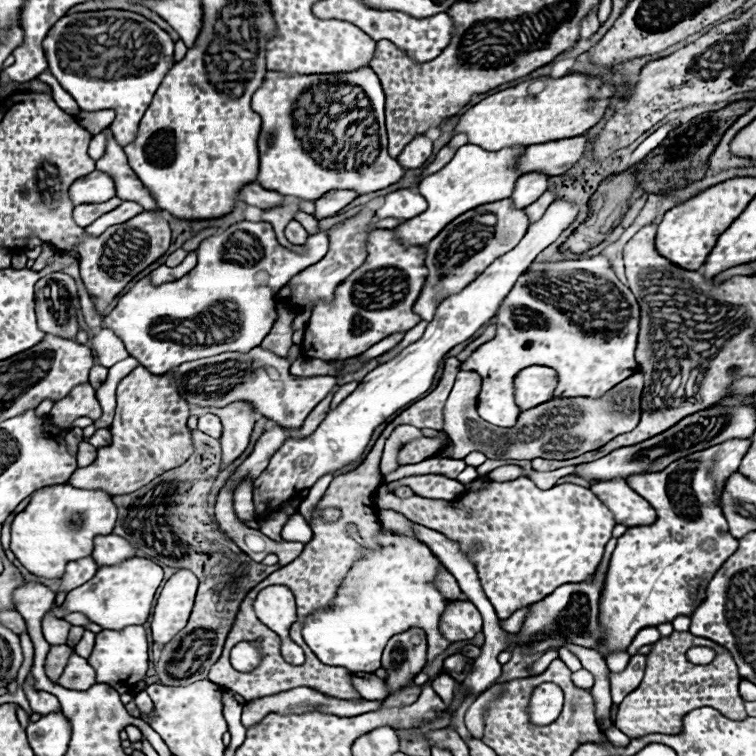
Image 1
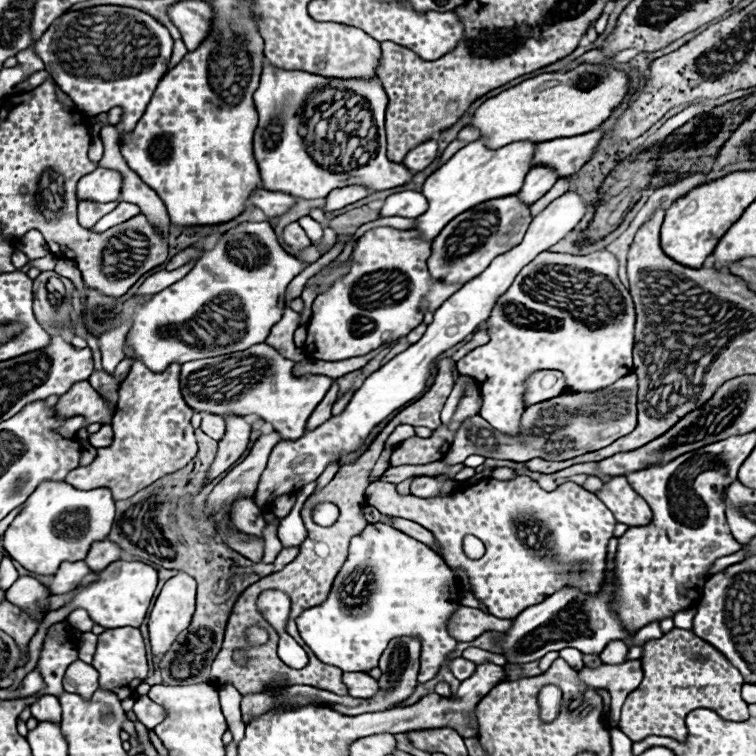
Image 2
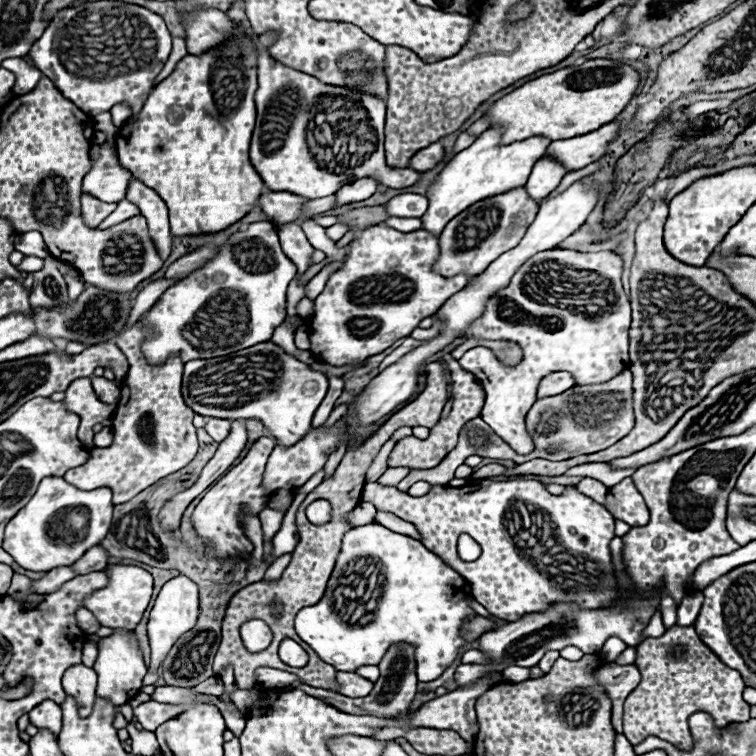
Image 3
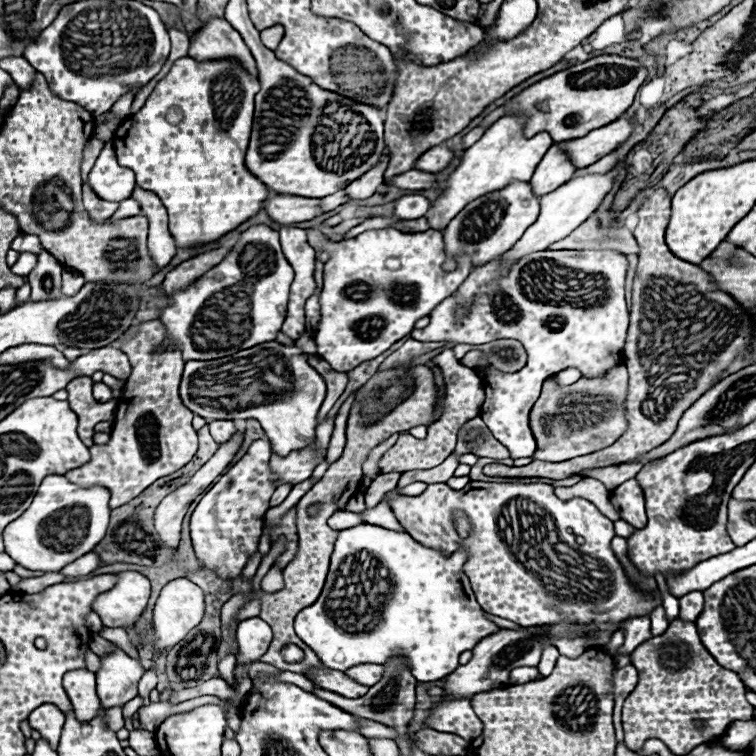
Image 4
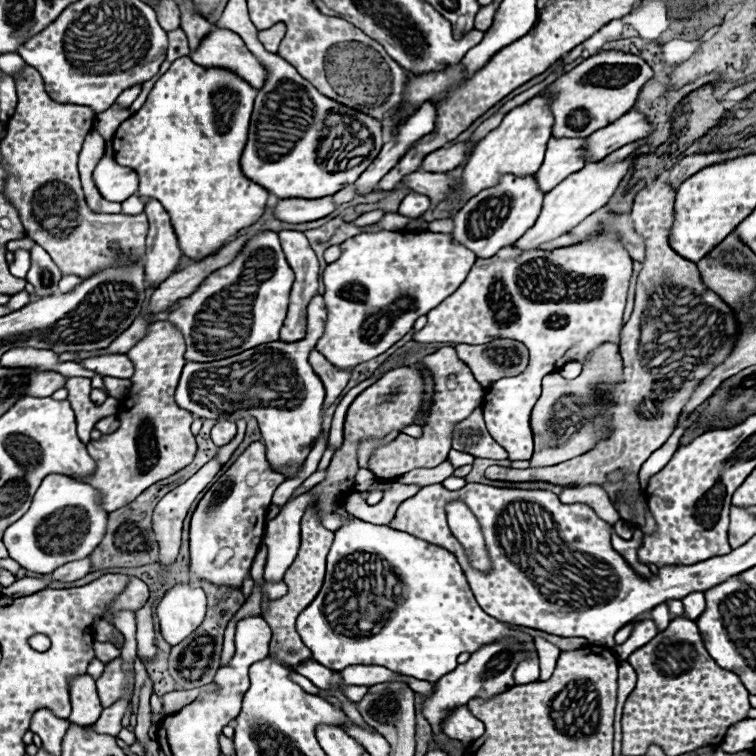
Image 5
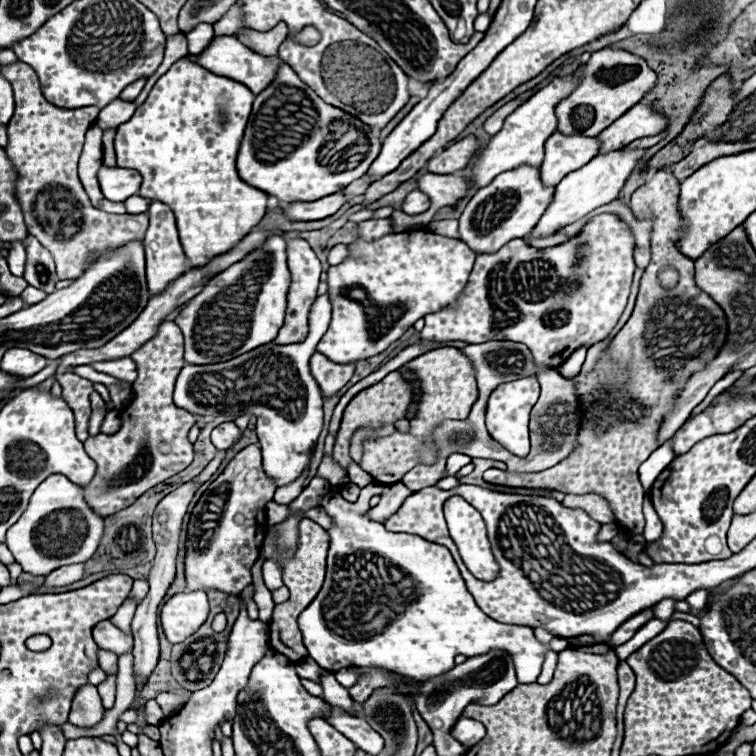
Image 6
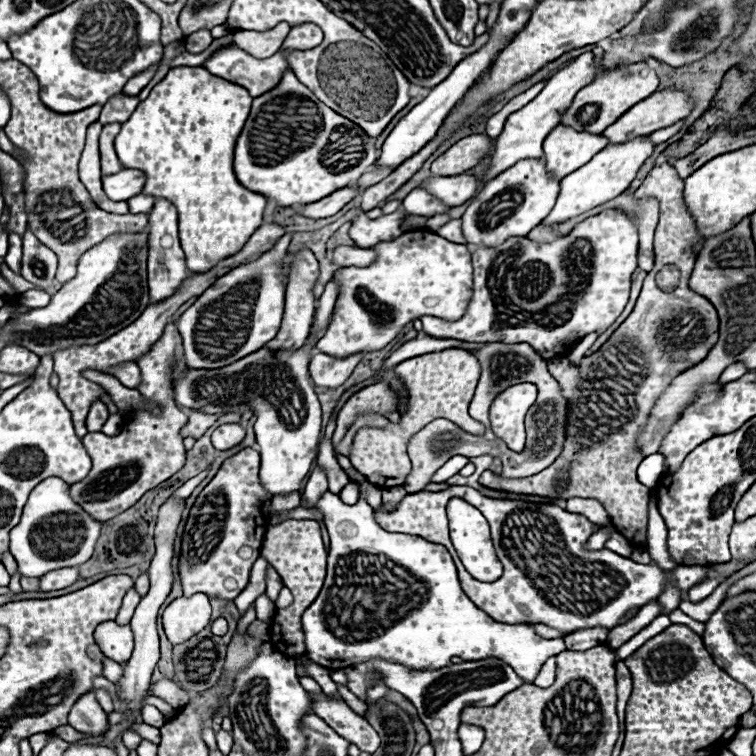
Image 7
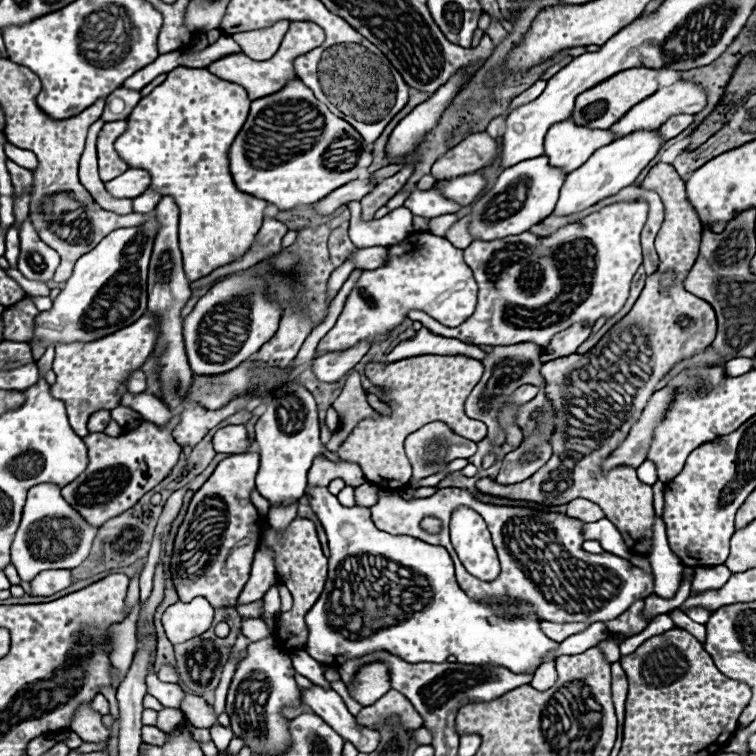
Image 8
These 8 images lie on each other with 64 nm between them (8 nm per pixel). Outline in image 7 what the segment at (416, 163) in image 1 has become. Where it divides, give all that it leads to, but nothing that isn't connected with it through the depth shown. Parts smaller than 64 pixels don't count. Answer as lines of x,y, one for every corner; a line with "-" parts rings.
486,134
466,136
432,162
432,174
434,176
462,174
474,168
488,152
490,152
490,140

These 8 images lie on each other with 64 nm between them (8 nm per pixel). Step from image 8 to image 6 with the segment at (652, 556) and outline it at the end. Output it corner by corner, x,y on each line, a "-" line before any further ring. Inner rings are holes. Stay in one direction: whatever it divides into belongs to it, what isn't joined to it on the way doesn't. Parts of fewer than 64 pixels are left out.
648,496
644,498
644,516
646,516
644,538
646,538
648,542
652,542
652,540
656,540
656,538
662,536
662,522
658,520
658,516
656,516
656,512
654,512
654,508
652,508
-
662,600
662,604
656,604
654,606
654,618
668,622
674,614
674,604
676,604
676,600

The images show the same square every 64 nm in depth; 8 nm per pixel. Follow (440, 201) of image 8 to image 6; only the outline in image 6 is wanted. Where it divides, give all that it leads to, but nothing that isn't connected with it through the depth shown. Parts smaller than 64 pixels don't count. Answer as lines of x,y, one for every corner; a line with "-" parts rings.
410,192
408,196
406,196
406,200
404,200
404,204
402,204
402,212
406,212
406,214
410,214
410,216
414,216
414,214
422,214
422,212
426,212
430,208
430,198
426,196
426,194
422,194
422,192

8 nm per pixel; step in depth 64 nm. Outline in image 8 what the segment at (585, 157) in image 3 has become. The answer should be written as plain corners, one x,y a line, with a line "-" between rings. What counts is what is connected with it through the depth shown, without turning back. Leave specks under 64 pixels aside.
680,80
680,82
672,84
672,86
656,90
652,96
638,102
634,108
630,108
630,112
626,112
626,116
622,116
622,120
618,120
616,124
610,126
610,132
614,132
616,138
622,138
622,136
628,136
634,130
656,130
672,116
700,112
704,108
704,104
706,104
706,92
700,86
692,84
692,82

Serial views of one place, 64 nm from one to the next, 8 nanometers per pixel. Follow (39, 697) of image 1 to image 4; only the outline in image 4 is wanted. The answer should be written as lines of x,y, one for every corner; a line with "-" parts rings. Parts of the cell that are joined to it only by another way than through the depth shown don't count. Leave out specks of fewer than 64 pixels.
42,704
28,716
28,722
34,730
38,730
46,740
50,740
52,748
58,746
60,732
64,726
64,714
54,704

